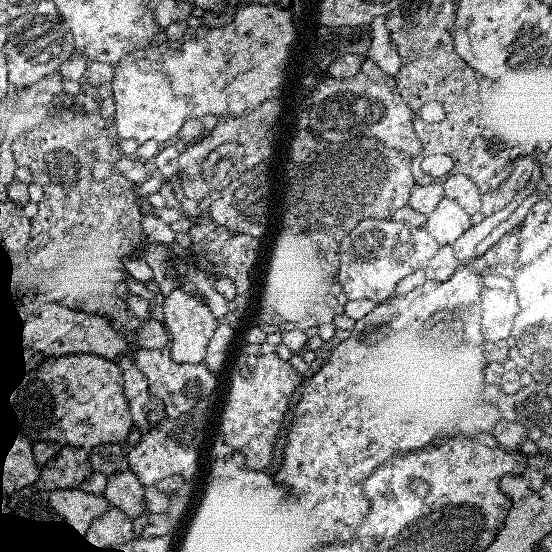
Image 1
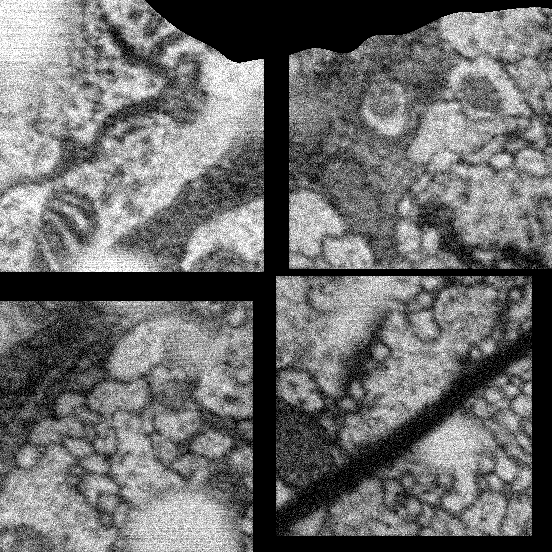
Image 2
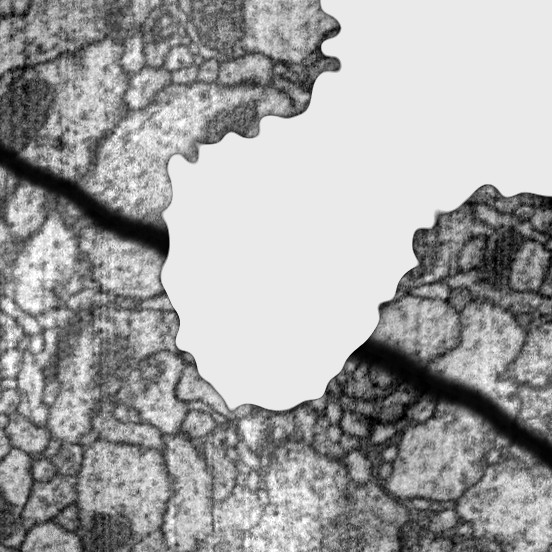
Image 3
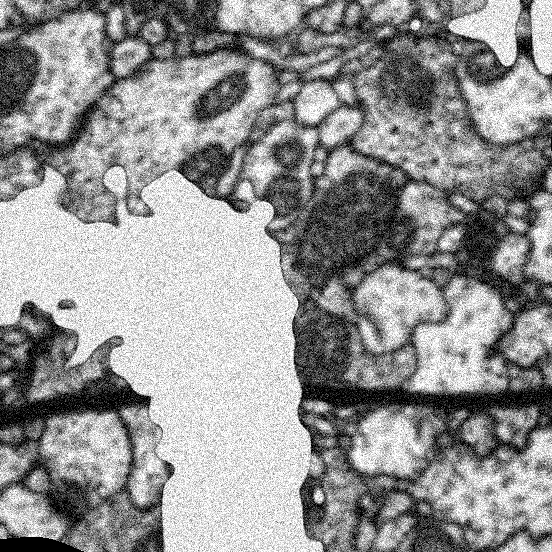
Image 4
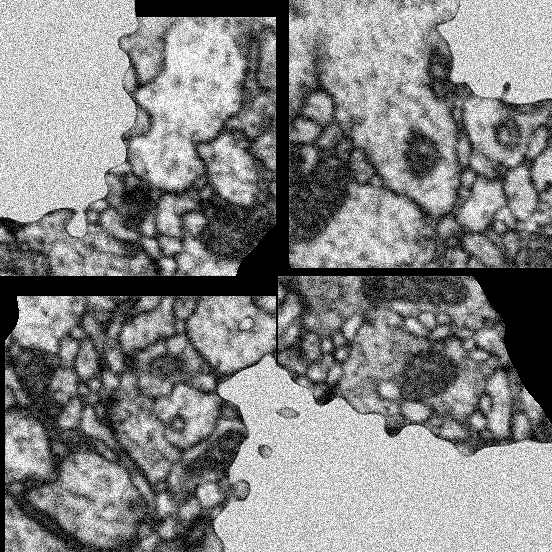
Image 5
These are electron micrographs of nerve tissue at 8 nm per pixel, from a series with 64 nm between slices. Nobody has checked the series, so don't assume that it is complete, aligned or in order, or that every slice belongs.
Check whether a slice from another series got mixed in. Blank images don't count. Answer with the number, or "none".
2

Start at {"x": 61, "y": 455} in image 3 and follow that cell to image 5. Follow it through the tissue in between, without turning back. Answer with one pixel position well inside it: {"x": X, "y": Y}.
{"x": 184, "y": 308}

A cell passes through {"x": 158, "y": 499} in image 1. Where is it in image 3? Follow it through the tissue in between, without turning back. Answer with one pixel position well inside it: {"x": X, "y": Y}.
{"x": 30, "y": 380}

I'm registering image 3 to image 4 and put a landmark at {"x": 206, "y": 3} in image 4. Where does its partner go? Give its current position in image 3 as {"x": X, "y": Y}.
{"x": 230, "y": 23}

